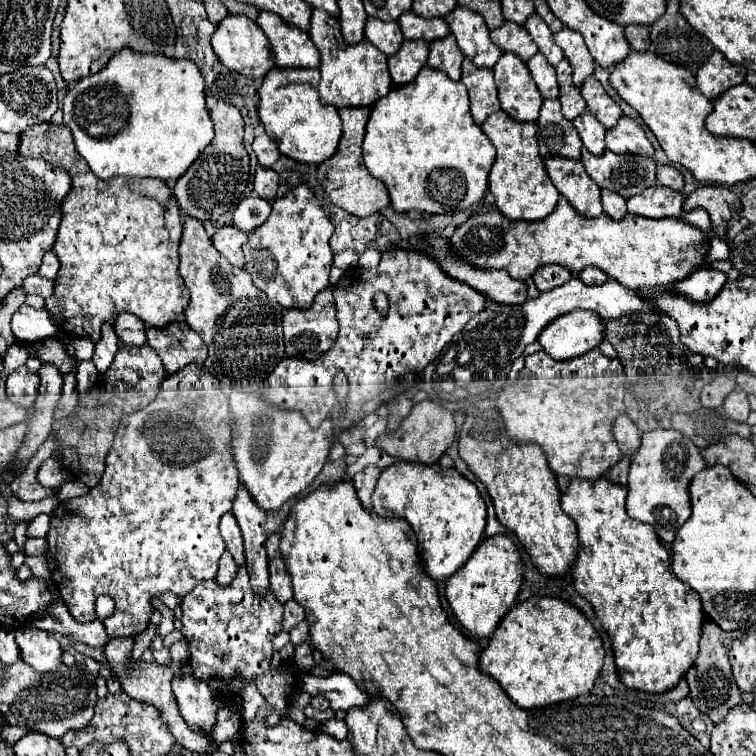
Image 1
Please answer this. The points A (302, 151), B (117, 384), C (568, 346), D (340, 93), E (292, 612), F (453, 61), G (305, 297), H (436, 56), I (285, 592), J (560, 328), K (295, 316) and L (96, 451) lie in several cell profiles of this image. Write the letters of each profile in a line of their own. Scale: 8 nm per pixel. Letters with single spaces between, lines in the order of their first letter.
A
B L
C J
D
E
F H
G
I
K

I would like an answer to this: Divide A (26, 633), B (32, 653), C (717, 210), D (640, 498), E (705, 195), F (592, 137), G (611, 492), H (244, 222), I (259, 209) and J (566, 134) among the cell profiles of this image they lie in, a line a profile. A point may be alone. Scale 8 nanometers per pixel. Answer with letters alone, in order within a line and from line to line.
A B
C E
D
F
G
H I
J

